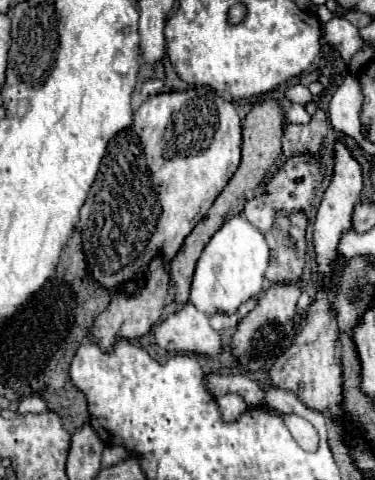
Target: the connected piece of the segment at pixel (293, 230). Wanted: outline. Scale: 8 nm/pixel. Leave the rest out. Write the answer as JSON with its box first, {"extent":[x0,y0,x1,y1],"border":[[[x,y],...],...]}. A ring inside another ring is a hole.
{"extent":[265,212,307,282],"border":[[[295,212],[293,216],[277,216],[273,228],[265,232],[271,250],[267,280],[271,282],[299,282],[305,268],[305,228],[307,214]]]}

